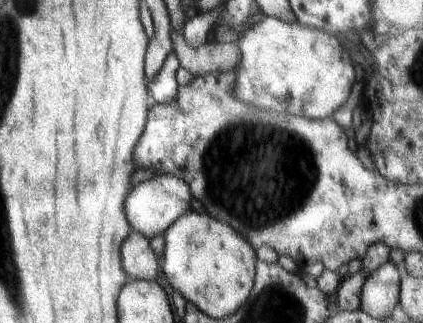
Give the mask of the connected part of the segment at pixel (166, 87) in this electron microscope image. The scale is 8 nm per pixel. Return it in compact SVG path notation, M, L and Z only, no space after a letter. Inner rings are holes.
M173 51L166 60L164 67L154 79L149 80L153 103L167 104L177 100L181 85L178 83L178 70L181 64L180 56Z

